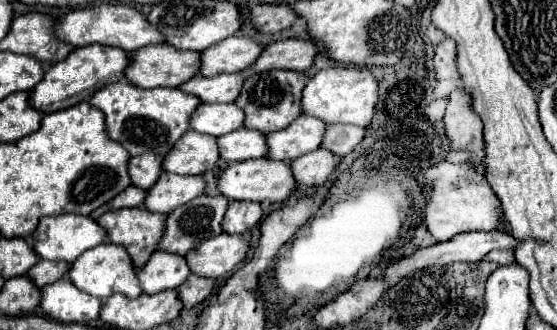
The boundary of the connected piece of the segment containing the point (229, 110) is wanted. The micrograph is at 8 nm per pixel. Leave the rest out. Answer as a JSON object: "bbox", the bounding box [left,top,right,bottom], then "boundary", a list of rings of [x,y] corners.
{"bbox":[191,104,243,136],"boundary":[[[201,104],[191,116],[191,128],[211,136],[223,136],[243,128],[243,114],[237,104]]]}

